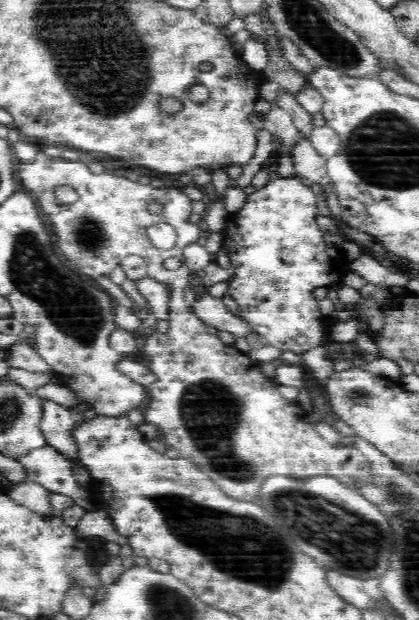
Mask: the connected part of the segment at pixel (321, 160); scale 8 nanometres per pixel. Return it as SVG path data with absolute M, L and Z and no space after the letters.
M309 140L299 141L294 145L291 154L295 173L301 180L307 179L309 183L317 183L326 190L331 189L326 170L328 158L322 156Z

